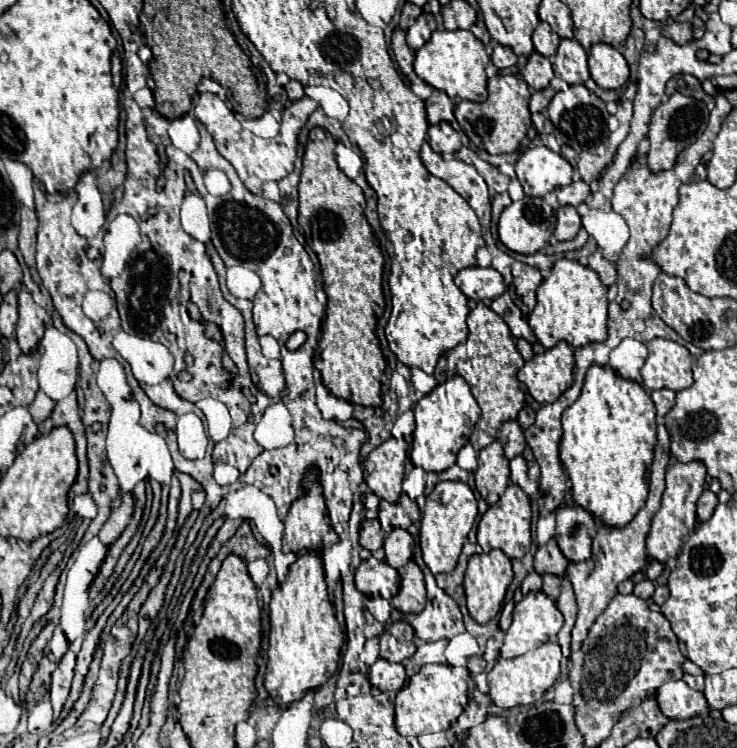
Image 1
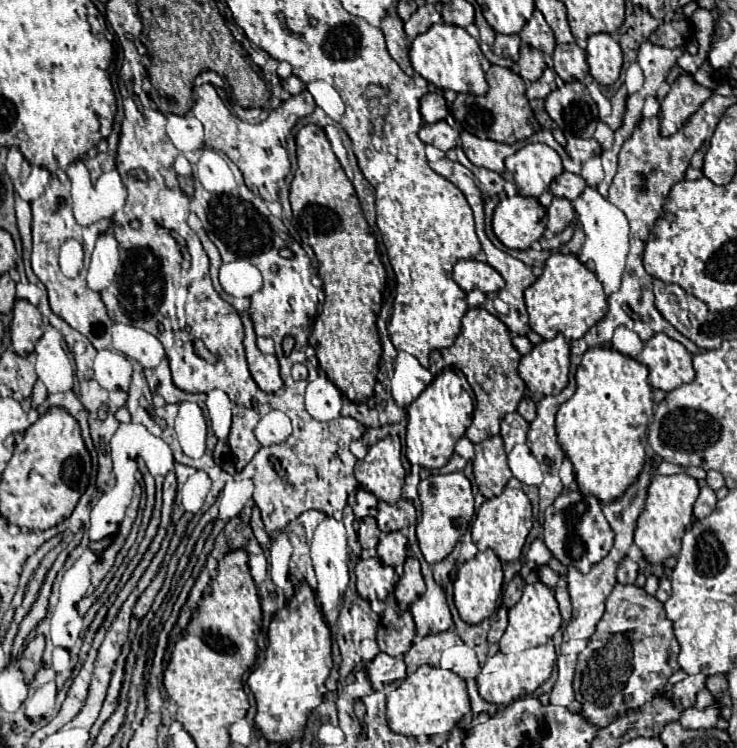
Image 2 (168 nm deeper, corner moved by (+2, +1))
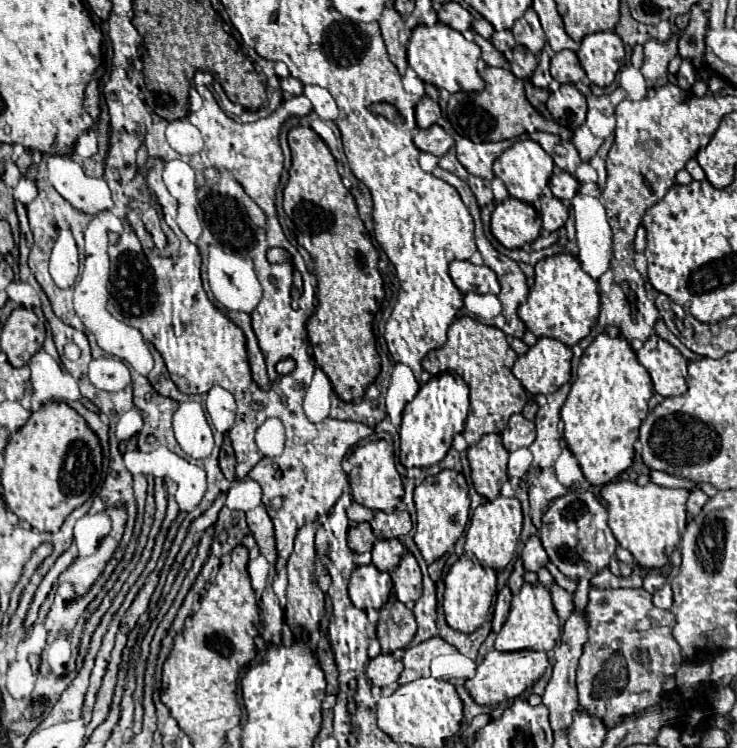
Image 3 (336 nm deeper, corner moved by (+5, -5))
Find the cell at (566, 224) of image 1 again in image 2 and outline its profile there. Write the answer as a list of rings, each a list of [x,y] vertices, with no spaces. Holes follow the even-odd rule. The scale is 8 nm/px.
[[[553,198],[551,206],[547,208],[547,228],[553,234],[563,232],[571,222],[575,220],[575,210],[569,200],[565,198]]]

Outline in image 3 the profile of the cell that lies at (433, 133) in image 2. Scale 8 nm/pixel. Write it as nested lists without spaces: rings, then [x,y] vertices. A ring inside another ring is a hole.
[[[432,126],[426,130],[416,130],[414,132],[414,144],[422,152],[430,152],[434,156],[444,156],[454,146],[454,140],[450,134],[444,132],[442,126]]]

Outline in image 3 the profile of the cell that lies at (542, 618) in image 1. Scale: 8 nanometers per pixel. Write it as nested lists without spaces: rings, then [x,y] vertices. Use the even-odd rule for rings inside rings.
[[[524,582],[520,592],[512,600],[512,610],[510,610],[502,630],[496,636],[496,650],[502,650],[502,652],[514,652],[514,650],[548,652],[556,646],[558,638],[560,638],[560,622],[554,612],[548,588],[542,586],[540,582],[534,582],[534,584]]]

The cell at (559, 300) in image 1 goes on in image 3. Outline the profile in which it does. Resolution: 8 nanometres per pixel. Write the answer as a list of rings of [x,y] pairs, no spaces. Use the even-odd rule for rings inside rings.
[[[554,254],[536,264],[536,284],[528,294],[528,300],[518,308],[518,314],[526,328],[542,338],[552,336],[566,346],[578,344],[586,338],[596,324],[600,314],[600,294],[598,282],[592,280],[582,268],[576,256],[572,254]]]

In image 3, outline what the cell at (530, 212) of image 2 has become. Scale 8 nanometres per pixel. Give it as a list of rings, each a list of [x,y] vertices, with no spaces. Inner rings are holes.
[[[516,198],[502,200],[492,212],[492,234],[506,248],[522,248],[540,236],[540,216],[532,204]]]

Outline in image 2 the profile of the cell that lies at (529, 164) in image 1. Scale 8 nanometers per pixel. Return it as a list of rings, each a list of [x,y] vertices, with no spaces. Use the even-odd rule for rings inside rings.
[[[541,142],[525,144],[519,152],[507,158],[505,166],[521,196],[541,196],[549,190],[549,184],[563,174],[559,154]]]

